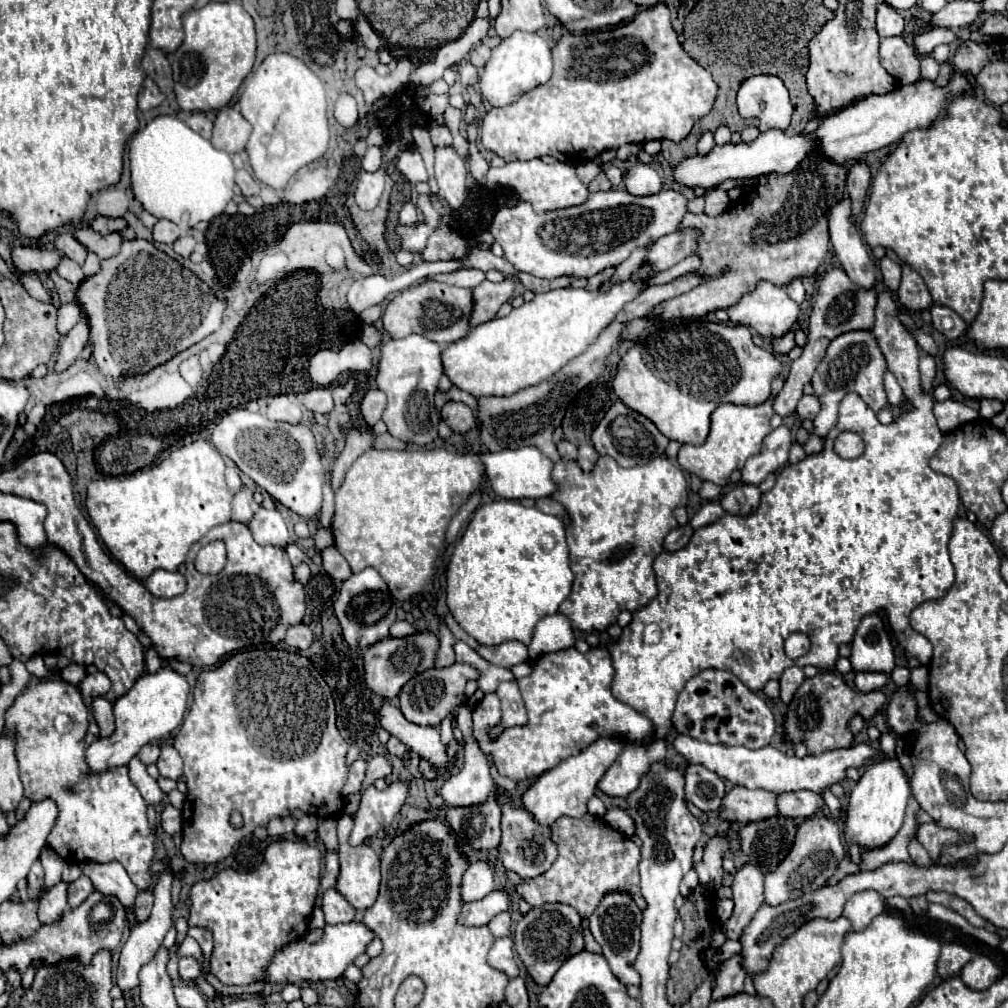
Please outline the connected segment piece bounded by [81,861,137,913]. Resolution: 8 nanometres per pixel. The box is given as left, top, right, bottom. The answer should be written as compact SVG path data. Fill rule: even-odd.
M89 861L89 863L81 863L81 871L93 881L93 887L97 891L117 897L125 905L127 913L133 911L137 887L131 883L131 879L121 863L117 863L117 861L111 861L111 863Z

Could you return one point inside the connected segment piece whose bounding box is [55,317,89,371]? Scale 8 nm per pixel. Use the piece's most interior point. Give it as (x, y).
(73, 343)

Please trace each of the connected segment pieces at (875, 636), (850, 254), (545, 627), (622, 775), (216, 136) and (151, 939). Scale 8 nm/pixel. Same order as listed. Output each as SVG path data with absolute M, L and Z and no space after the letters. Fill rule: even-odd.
M869 613L861 619L851 641L849 661L853 671L891 673L895 669L895 653L889 629L877 613Z
M847 195L831 209L829 233L831 245L845 273L859 287L871 289L877 283L877 263L869 255L869 247L865 245L861 231L855 229L855 221L851 219L851 201Z
M555 613L555 615L543 617L537 623L537 629L527 649L529 649L529 659L533 661L543 653L561 651L573 645L575 645L575 635L573 635L569 619L561 613Z
M663 739L653 741L649 747L627 745L617 761L607 769L599 781L599 789L609 797L627 797L637 789L641 775L653 761L665 759L667 743Z
M223 107L217 111L215 125L213 125L213 147L233 155L245 149L245 143L251 135L251 125L235 107Z
M171 873L157 875L155 887L153 887L155 905L153 905L153 911L151 911L151 919L147 919L145 923L137 923L137 927L131 929L131 935L129 935L127 943L123 945L123 951L121 951L121 957L119 957L119 965L117 965L117 975L115 975L115 983L117 983L117 987L119 987L123 993L139 987L139 979L137 979L139 969L153 957L153 953L157 951L157 947L163 943L165 933L167 933L167 931L171 929L171 925L173 925L173 919L171 919L173 905L171 905L171 895L169 895L169 891L171 891L171 881L173 881L173 875L171 875Z

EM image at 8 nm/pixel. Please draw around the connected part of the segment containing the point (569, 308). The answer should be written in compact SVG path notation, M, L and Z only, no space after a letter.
M641 265L639 271L631 277L631 281L613 285L607 293L601 291L589 293L585 289L569 289L569 287L539 293L531 303L513 309L507 317L503 319L495 317L487 323L481 323L475 329L471 329L463 339L445 345L441 351L443 371L455 387L475 397L505 397L521 389L533 387L543 379L549 379L553 373L557 373L569 359L581 355L597 339L597 335L615 319L621 307L643 291L643 279L647 277L651 277L649 265Z

